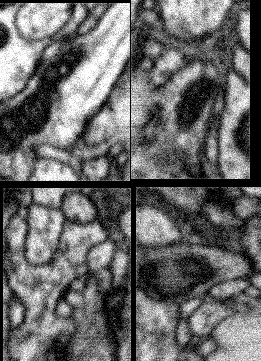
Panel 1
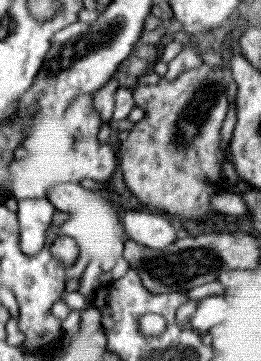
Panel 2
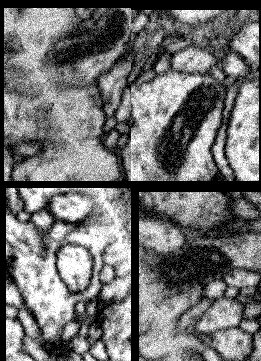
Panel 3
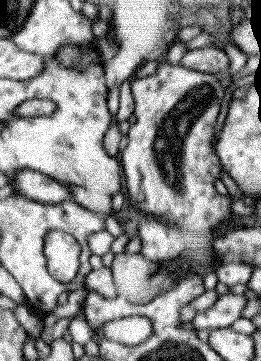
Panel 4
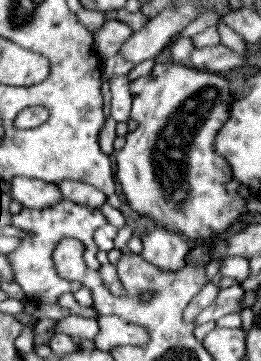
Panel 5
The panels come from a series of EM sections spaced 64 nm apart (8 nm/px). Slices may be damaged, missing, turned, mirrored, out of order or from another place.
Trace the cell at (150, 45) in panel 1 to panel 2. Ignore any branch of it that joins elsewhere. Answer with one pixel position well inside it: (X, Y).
(171, 51)

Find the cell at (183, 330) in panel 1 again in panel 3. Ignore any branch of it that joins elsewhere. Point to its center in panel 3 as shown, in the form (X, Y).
(193, 315)

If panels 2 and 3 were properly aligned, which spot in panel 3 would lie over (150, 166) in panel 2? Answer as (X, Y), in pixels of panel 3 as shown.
(147, 170)

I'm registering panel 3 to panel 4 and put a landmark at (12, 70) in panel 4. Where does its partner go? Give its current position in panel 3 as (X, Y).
(22, 88)

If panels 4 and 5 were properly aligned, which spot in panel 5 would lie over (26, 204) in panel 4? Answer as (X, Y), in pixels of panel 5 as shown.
(37, 214)

